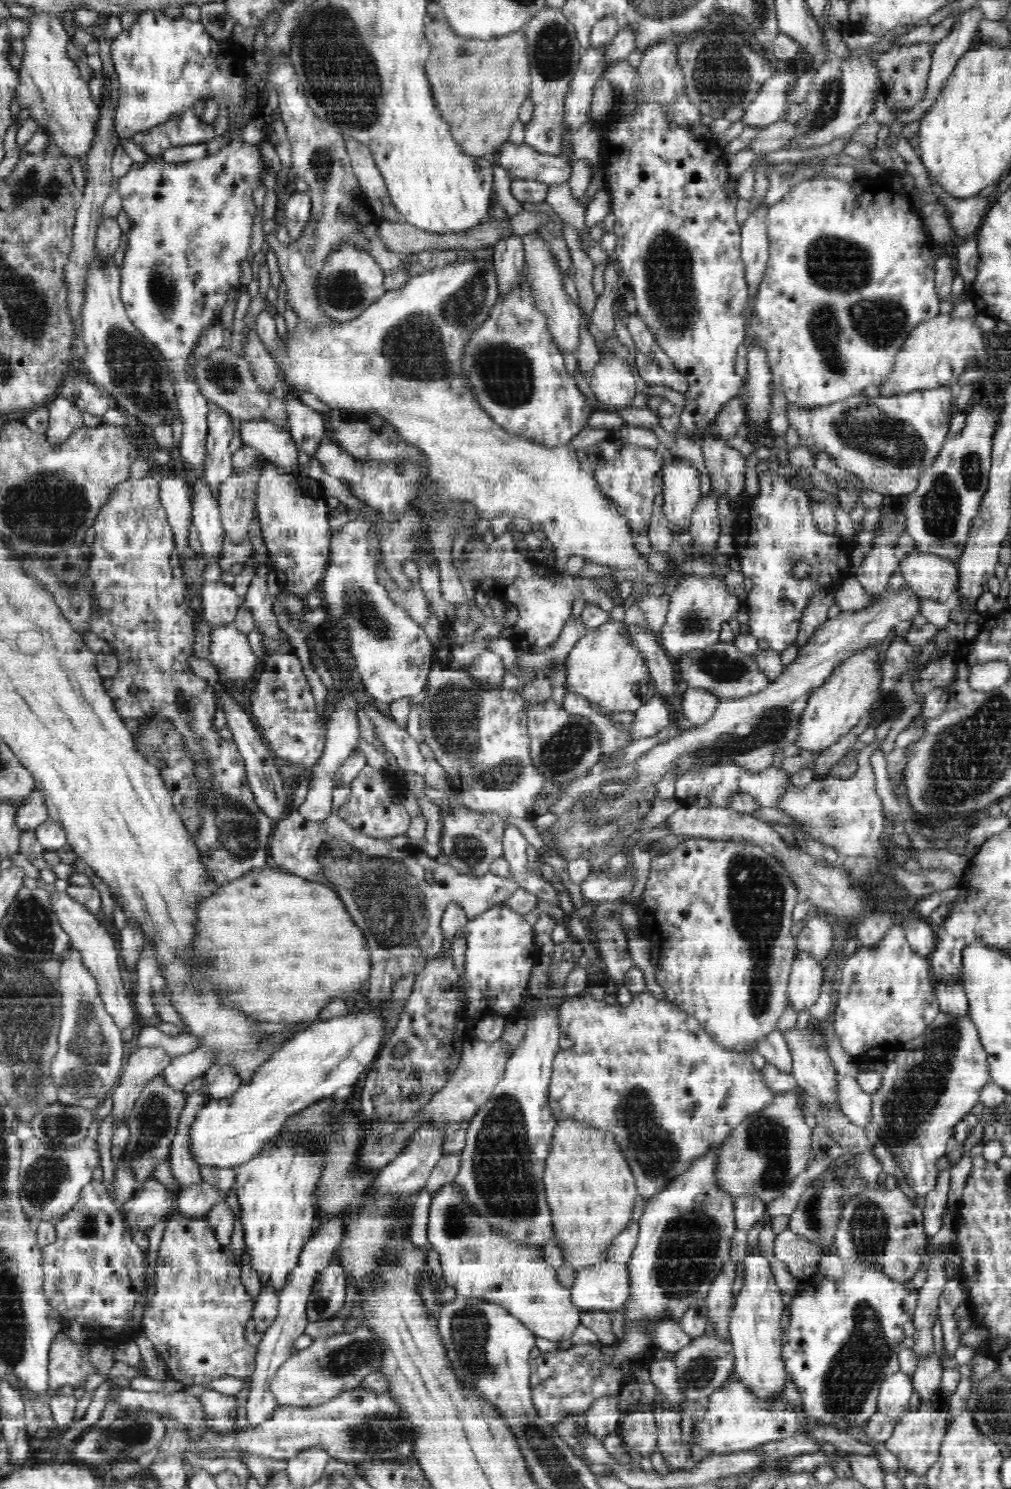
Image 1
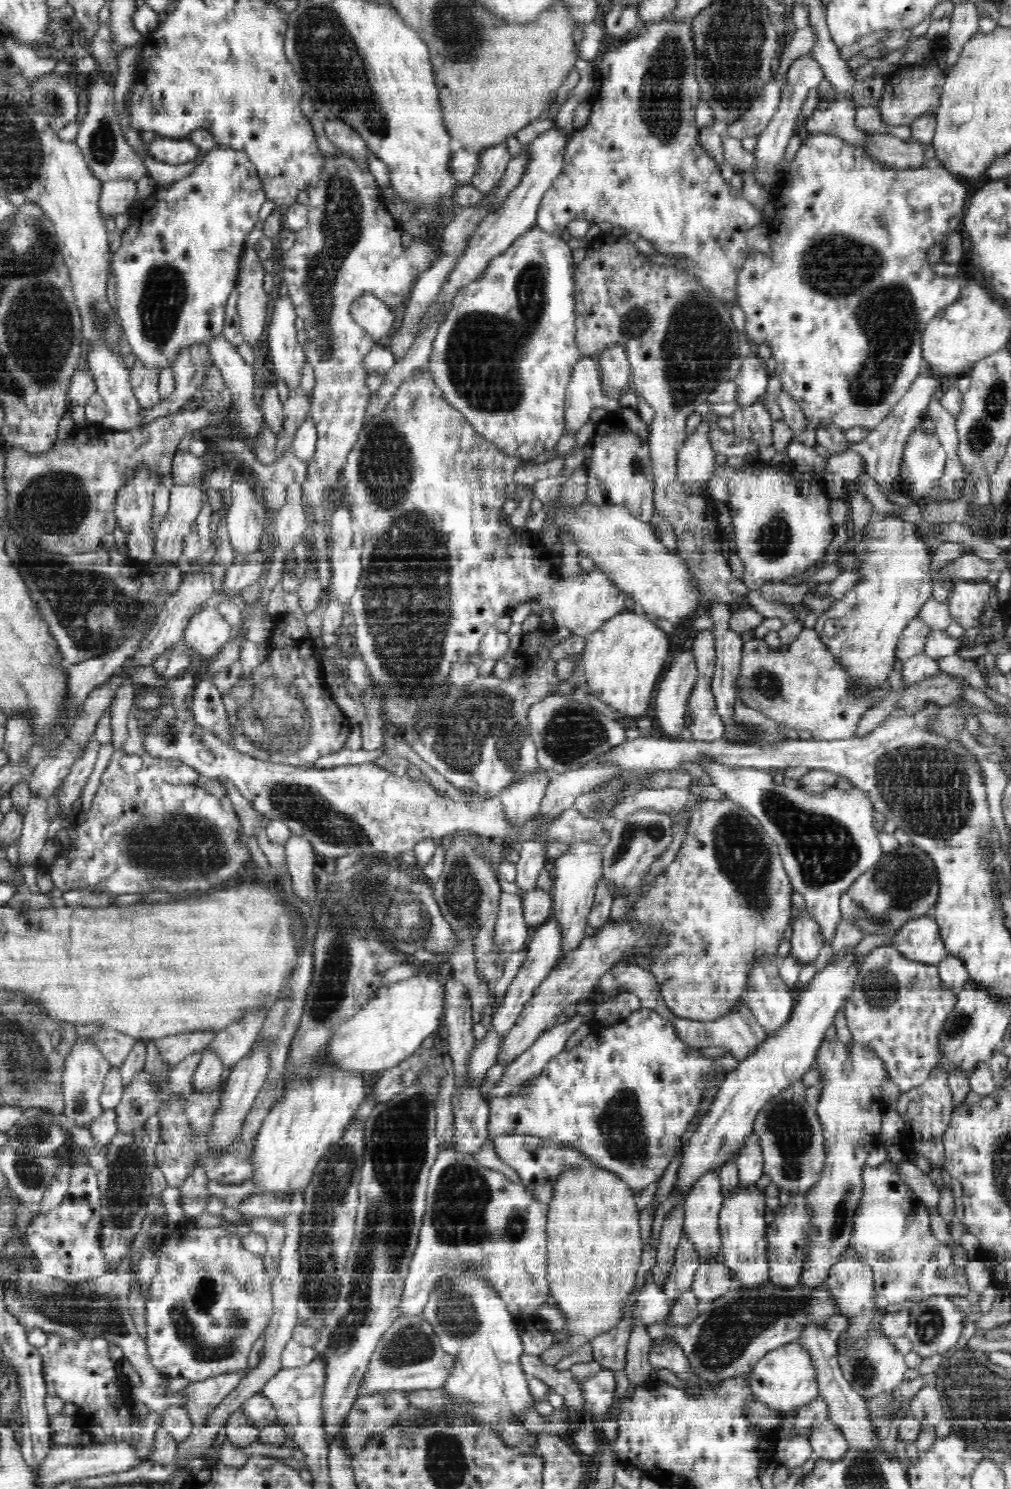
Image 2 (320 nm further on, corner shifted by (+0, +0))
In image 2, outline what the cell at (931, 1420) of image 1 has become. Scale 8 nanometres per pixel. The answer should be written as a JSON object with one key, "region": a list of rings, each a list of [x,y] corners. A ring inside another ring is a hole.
{"region":[[[926,1383],[912,1398],[909,1413],[914,1415],[914,1418],[920,1421],[920,1425],[924,1428],[935,1427],[944,1417],[942,1412],[942,1402],[940,1401],[941,1394],[935,1387],[934,1383]]]}

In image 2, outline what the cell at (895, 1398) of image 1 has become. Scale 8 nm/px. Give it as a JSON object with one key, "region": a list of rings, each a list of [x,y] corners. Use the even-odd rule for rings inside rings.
{"region":[[[870,1333],[869,1337],[862,1337],[853,1345],[842,1345],[837,1342],[838,1364],[844,1378],[850,1386],[865,1399],[878,1393],[892,1391],[904,1382],[906,1374],[905,1355],[894,1346],[893,1340],[884,1333]]]}

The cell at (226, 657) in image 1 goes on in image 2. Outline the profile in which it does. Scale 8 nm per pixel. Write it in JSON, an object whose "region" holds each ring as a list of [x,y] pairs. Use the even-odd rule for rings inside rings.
{"region":[[[204,606],[190,619],[184,629],[183,640],[197,654],[210,660],[232,639],[235,628],[231,626],[216,608]]]}

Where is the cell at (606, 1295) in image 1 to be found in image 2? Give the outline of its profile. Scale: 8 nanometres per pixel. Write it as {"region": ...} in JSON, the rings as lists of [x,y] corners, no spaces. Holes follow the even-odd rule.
{"region":[[[645,1271],[646,1282],[639,1300],[634,1303],[634,1320],[642,1321],[645,1325],[664,1322],[670,1318],[670,1305],[668,1296],[663,1292],[652,1278],[652,1275]]]}

